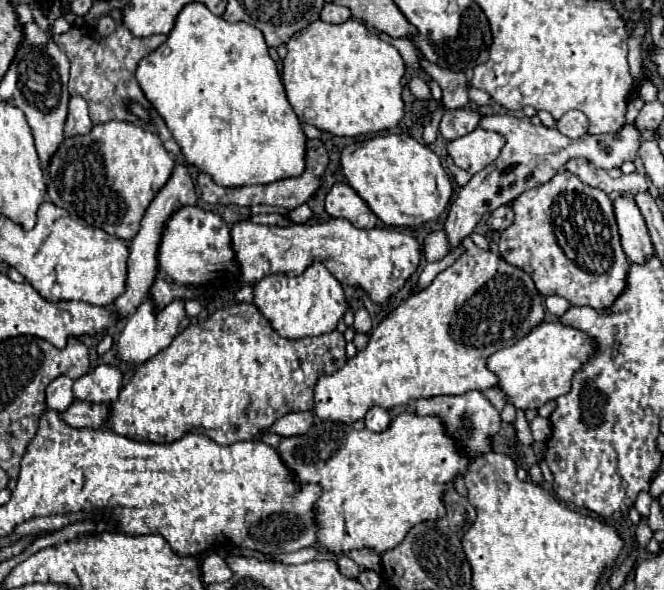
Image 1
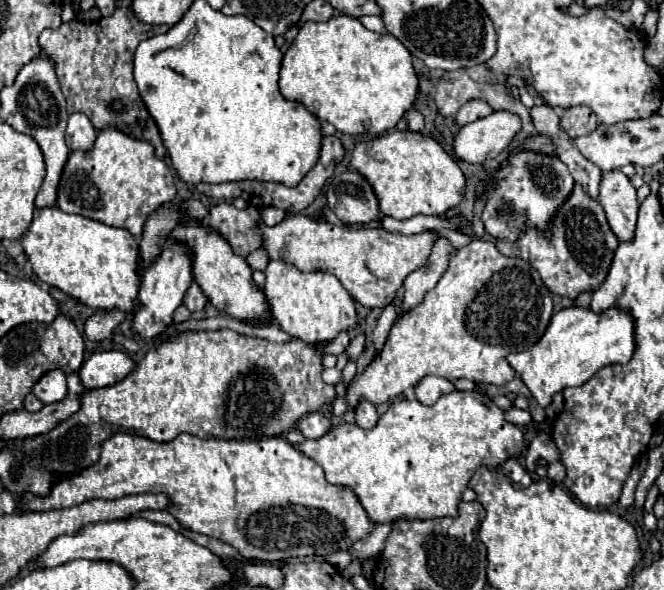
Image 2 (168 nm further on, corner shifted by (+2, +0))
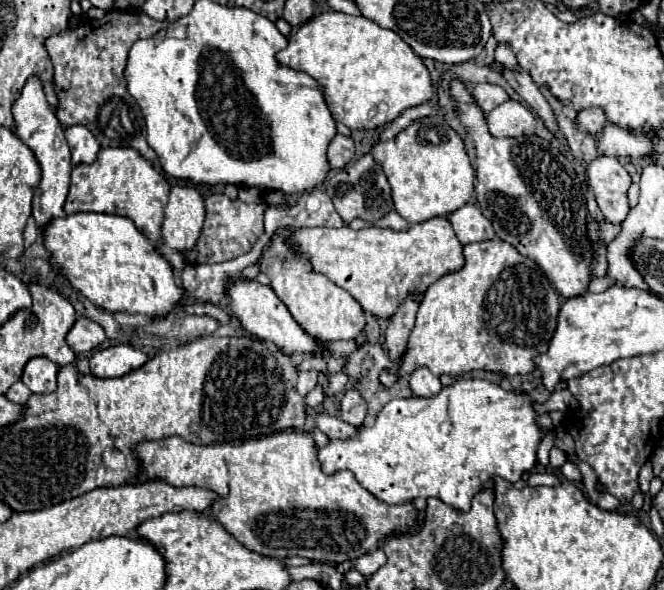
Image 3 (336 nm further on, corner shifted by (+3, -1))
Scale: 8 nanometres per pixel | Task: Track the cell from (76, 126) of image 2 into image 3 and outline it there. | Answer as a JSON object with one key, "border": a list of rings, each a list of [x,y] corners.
{"border":[[[75,125],[71,129],[65,129],[65,137],[73,155],[73,165],[93,163],[97,159],[97,153],[101,147],[87,127]]]}

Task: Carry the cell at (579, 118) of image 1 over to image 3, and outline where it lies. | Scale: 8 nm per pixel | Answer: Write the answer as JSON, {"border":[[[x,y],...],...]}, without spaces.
{"border":[[[589,107],[577,113],[577,127],[585,133],[597,135],[603,131],[605,125],[607,125],[607,117],[605,117],[605,111],[599,107]]]}

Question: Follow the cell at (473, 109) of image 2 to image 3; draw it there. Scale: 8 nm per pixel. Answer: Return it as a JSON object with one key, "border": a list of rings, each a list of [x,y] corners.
{"border":[[[479,83],[473,87],[473,93],[485,113],[489,113],[491,109],[495,109],[497,105],[501,105],[509,99],[507,91],[495,83]]]}

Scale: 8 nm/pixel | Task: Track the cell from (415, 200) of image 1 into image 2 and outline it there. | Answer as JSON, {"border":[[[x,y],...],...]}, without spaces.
{"border":[[[396,130],[356,144],[350,156],[350,166],[372,186],[380,204],[380,212],[396,220],[408,220],[418,214],[440,216],[446,210],[458,206],[464,198],[466,180],[460,166],[444,152],[436,138],[410,130]]]}

